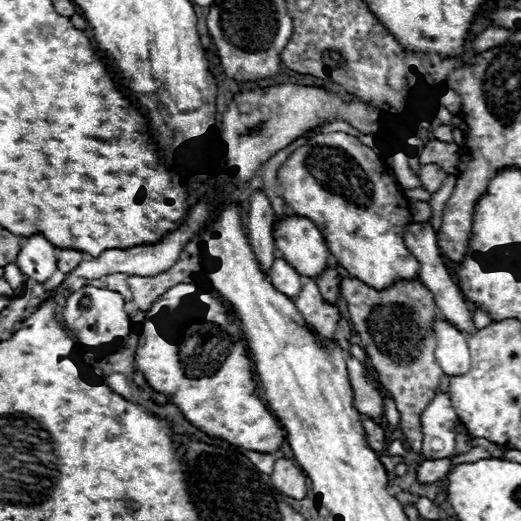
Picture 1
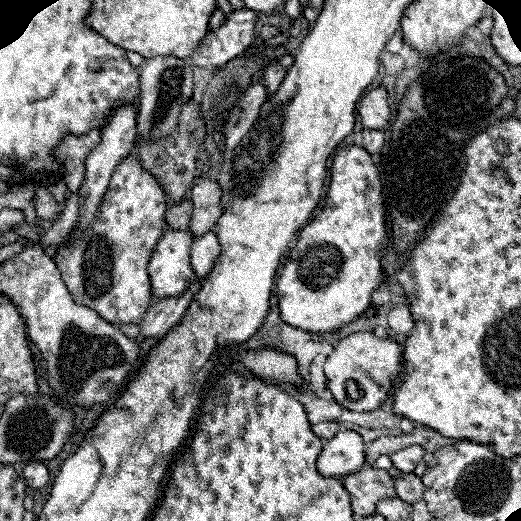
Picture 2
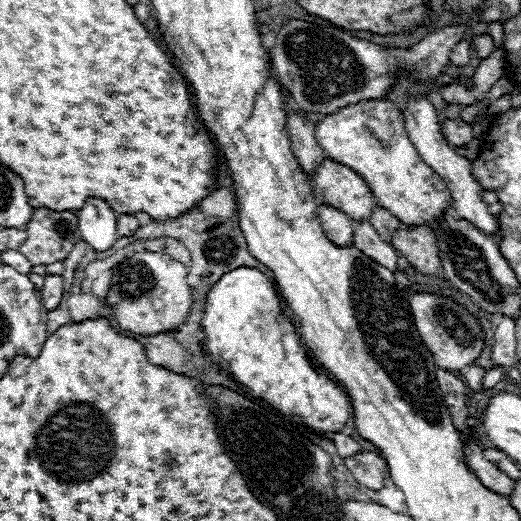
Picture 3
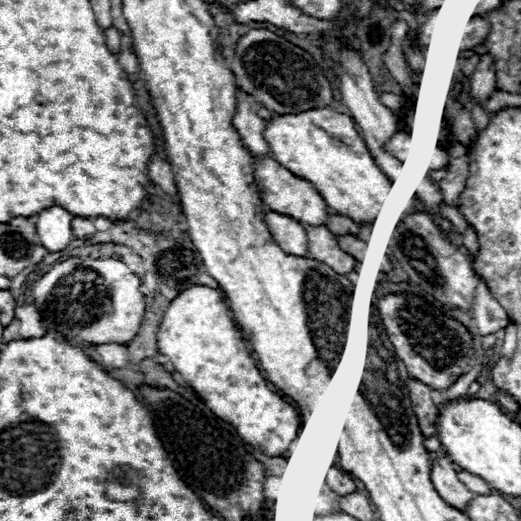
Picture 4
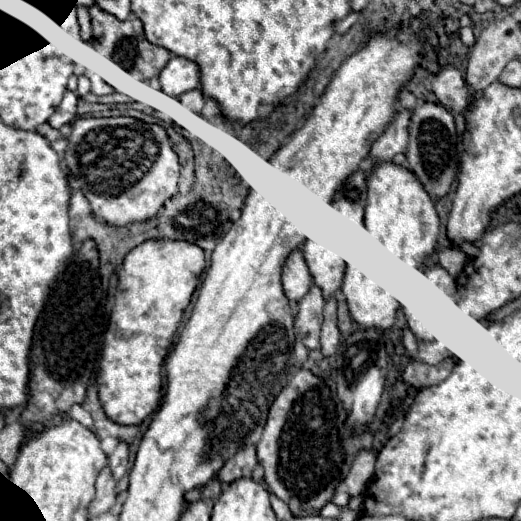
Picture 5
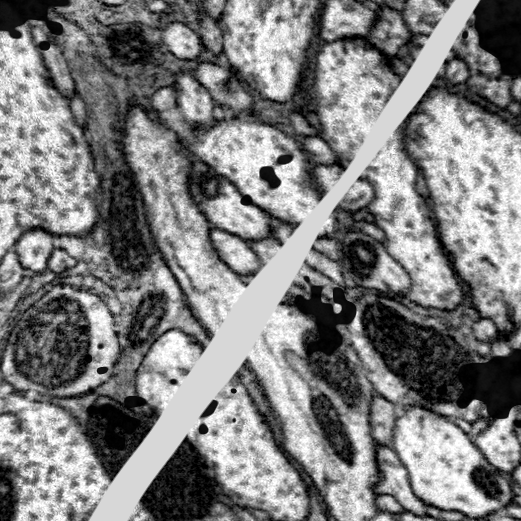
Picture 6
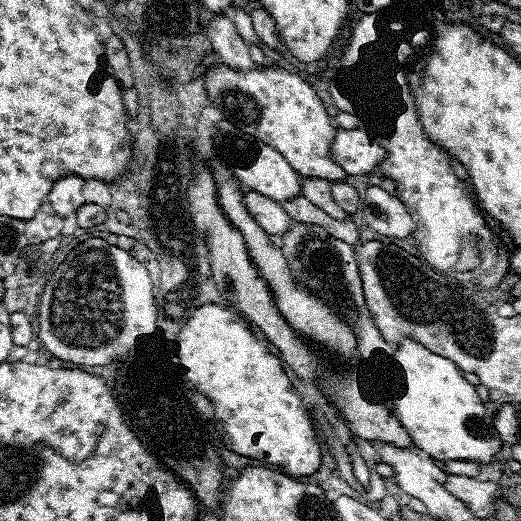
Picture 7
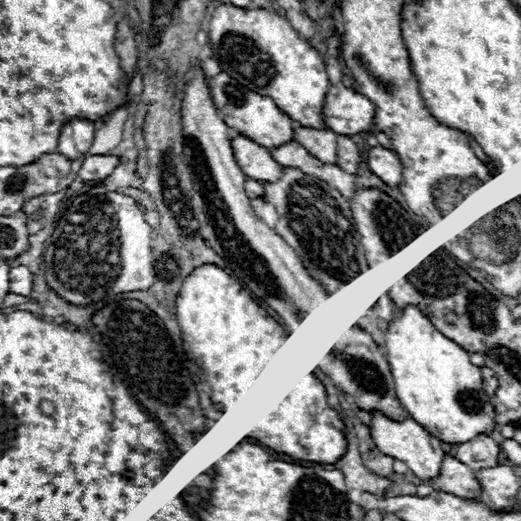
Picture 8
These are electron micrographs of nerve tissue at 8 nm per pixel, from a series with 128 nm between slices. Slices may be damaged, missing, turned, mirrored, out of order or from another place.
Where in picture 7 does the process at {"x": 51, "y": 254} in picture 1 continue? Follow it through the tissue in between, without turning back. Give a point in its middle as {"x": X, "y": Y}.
{"x": 67, "y": 197}

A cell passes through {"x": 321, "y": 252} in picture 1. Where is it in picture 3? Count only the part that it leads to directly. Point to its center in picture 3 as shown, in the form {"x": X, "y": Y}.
{"x": 334, "y": 185}

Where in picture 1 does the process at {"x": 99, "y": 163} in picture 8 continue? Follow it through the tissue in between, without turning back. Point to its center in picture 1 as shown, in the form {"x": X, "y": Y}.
{"x": 67, "y": 260}

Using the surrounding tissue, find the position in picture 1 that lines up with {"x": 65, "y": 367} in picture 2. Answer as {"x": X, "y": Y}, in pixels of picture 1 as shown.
{"x": 276, "y": 85}

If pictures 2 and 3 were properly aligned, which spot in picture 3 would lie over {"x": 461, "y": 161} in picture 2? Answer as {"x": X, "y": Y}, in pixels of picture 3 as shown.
{"x": 269, "y": 497}

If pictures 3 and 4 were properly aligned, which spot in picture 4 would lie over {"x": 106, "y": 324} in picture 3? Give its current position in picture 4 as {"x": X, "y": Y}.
{"x": 60, "y": 335}

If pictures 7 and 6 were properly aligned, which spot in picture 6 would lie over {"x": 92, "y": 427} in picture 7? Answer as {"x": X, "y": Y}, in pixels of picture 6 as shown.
{"x": 53, "y": 462}

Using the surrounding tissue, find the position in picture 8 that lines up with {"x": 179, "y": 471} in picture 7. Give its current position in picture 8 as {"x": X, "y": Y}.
{"x": 177, "y": 431}

